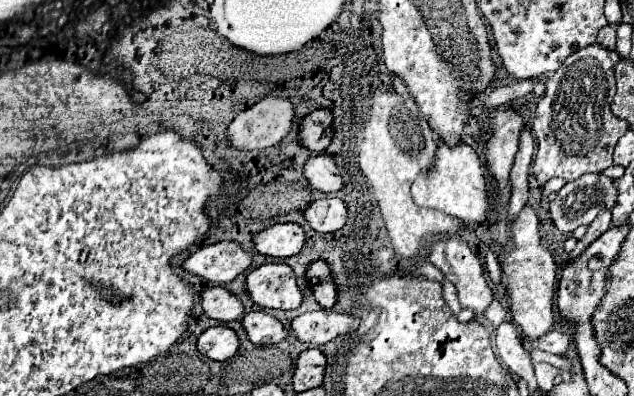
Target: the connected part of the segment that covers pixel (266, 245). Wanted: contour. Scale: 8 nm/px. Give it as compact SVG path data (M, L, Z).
M274 224L252 238L256 250L264 256L286 258L294 256L304 246L304 230L298 224Z

